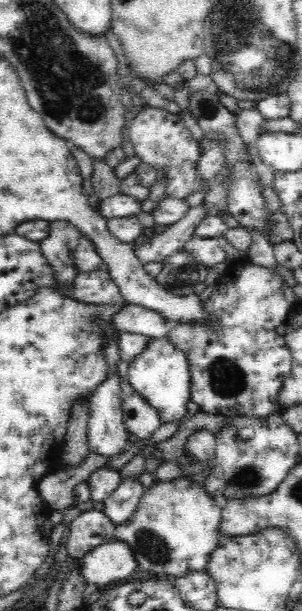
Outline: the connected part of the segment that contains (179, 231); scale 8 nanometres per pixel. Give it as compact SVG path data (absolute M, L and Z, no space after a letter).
M205 204L189 209L185 217L176 223L167 226L162 233L155 233L145 243L135 246L133 252L138 261L144 266L146 263L164 261L178 250L184 250L184 245L193 238L196 226L206 218L202 210Z

